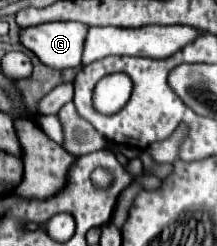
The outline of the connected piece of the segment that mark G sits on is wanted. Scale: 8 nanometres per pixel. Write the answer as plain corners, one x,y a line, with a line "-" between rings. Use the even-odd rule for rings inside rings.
47,22
19,30
19,42
45,66
79,68
87,26
79,22

